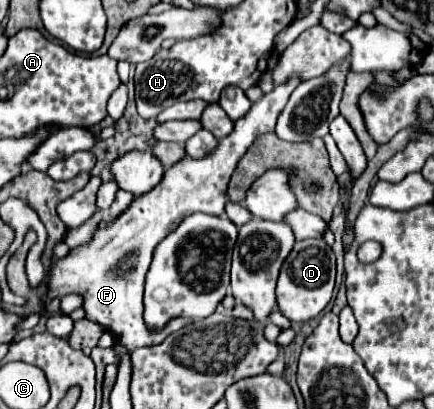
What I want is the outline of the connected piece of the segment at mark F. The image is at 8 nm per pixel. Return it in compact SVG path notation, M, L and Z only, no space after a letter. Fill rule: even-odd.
M291 79L287 85L275 87L271 93L263 95L261 101L253 103L251 111L239 121L235 121L233 133L219 141L219 149L215 149L211 157L191 159L187 155L183 157L183 161L169 167L163 175L163 181L159 183L159 189L147 193L147 219L145 219L145 209L143 209L141 215L133 213L133 219L127 213L113 223L105 221L89 245L73 249L61 261L55 259L49 273L51 295L63 297L69 293L81 293L85 297L83 307L87 311L87 319L103 325L105 329L111 329L117 341L123 341L123 345L127 345L127 349L131 351L143 345L159 343L169 333L173 333L169 331L171 327L151 331L143 319L143 283L145 283L145 273L151 265L153 249L185 217L197 211L217 215L217 217L223 215L227 185L239 159L253 145L257 135L269 133L275 129L279 111L283 109L283 105L287 103L287 97L297 85L299 85L299 79ZM129 233L133 233L133 237L129 237Z

